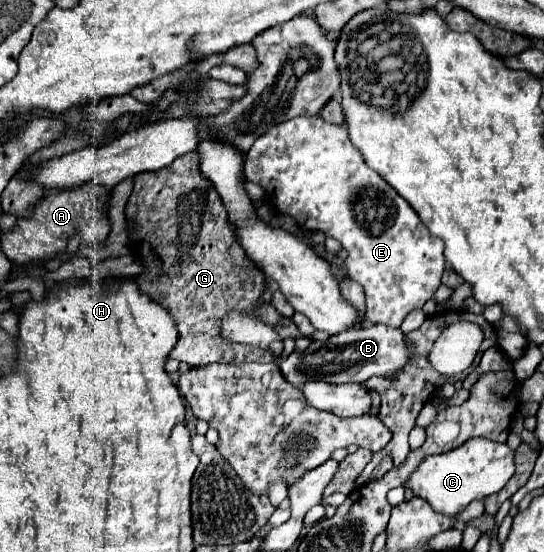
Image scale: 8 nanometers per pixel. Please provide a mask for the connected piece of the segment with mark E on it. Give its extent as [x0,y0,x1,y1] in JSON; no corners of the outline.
[244,115,446,327]

